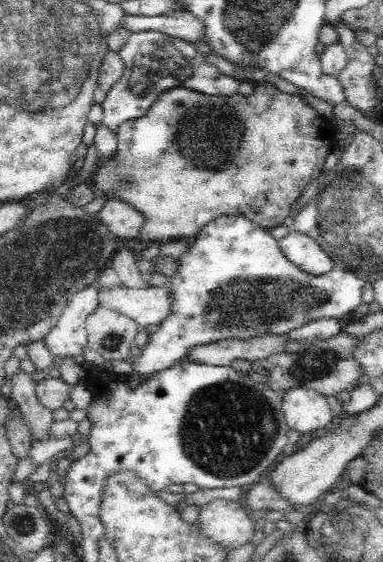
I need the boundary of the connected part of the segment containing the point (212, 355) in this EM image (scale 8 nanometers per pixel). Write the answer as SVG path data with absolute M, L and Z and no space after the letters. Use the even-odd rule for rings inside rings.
M288 334L256 336L250 339L221 339L206 345L192 347L183 359L201 364L228 366L237 359L250 362L266 359L276 352L284 352Z

